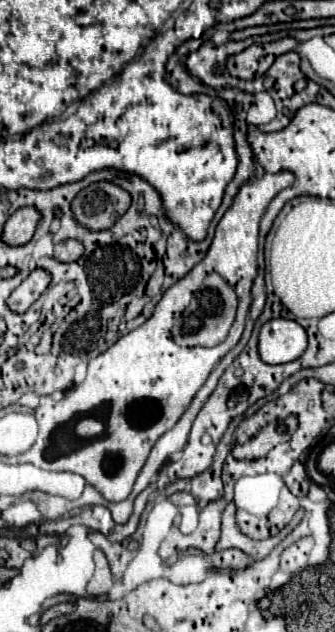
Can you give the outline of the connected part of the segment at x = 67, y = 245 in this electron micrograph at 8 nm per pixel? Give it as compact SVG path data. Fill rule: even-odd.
M63 240L63 242L59 242L59 244L55 244L55 258L59 260L59 262L75 262L75 260L79 260L81 256L83 256L83 244L79 242L79 240Z

